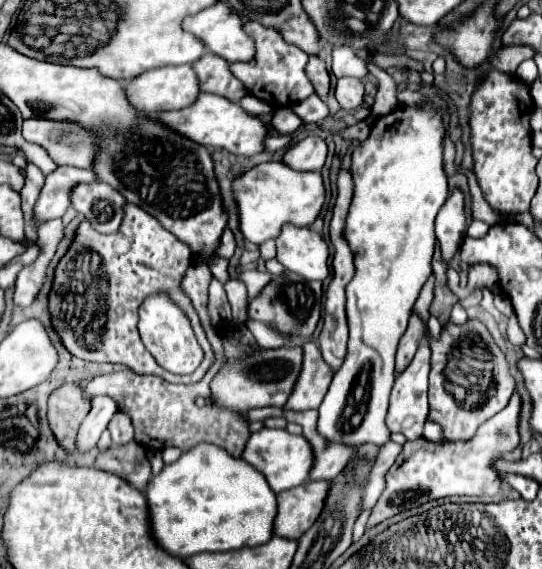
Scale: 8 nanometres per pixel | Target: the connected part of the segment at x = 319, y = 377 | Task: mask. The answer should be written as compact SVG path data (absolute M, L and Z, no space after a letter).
M306 341L302 351L304 357L300 377L296 379L296 389L292 389L292 397L288 397L282 409L318 409L332 381L332 369L324 363L318 345L314 341Z

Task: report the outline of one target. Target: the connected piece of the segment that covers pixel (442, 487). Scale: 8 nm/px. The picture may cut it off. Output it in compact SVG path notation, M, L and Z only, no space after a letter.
M512 395L506 409L496 413L492 419L488 419L478 433L466 441L466 443L448 443L448 441L428 441L424 437L416 441L408 441L404 445L404 451L394 463L394 467L386 475L386 489L380 495L378 503L372 509L372 515L368 519L368 527L374 527L376 523L406 511L410 507L418 507L426 501L448 497L448 495L496 495L500 489L500 475L490 467L492 459L506 455L518 445L518 411L520 411L520 397Z

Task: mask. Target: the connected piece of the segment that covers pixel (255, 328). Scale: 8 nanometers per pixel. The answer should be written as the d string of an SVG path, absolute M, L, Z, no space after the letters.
M250 321L246 327L254 333L258 345L262 345L262 347L266 347L266 349L268 349L268 347L286 345L286 339L288 339L288 337L278 335L278 331L274 331L274 327L268 327L268 325L264 325L264 323L254 323L254 321Z

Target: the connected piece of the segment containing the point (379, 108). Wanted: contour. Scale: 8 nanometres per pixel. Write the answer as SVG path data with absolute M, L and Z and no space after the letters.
M366 63L370 73L378 79L378 93L376 93L376 103L372 105L372 117L382 117L382 115L388 115L392 113L396 107L398 107L398 99L396 99L396 83L390 75L386 75L384 69L376 67L374 63Z

